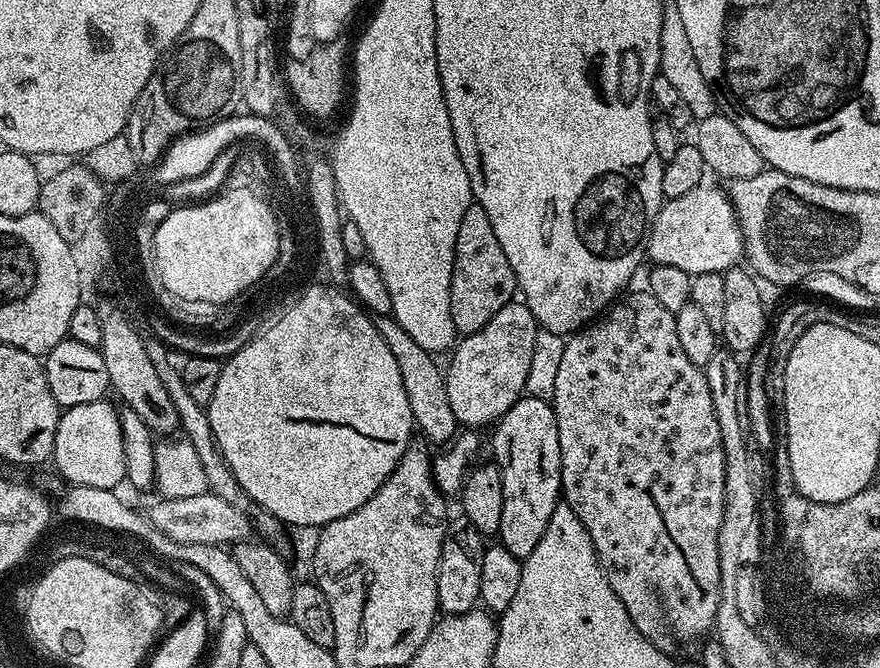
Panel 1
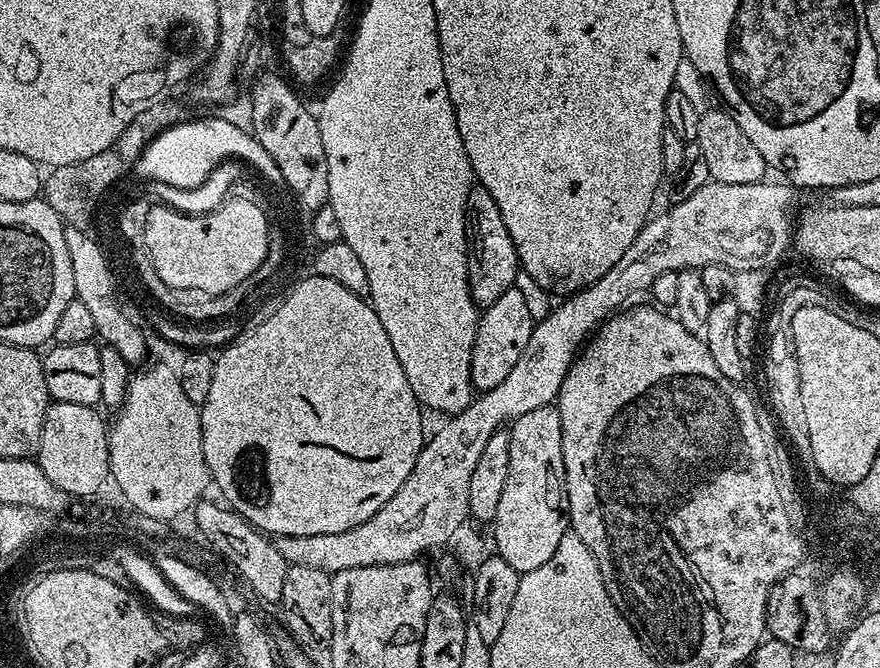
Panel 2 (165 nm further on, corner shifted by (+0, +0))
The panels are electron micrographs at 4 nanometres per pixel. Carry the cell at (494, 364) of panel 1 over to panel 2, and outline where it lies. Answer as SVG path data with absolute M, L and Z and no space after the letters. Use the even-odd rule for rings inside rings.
M516 287L506 290L498 302L479 313L474 338L474 350L470 354L470 378L477 393L489 392L494 386L502 386L506 374L514 370L526 342L530 342L534 321L526 298Z

